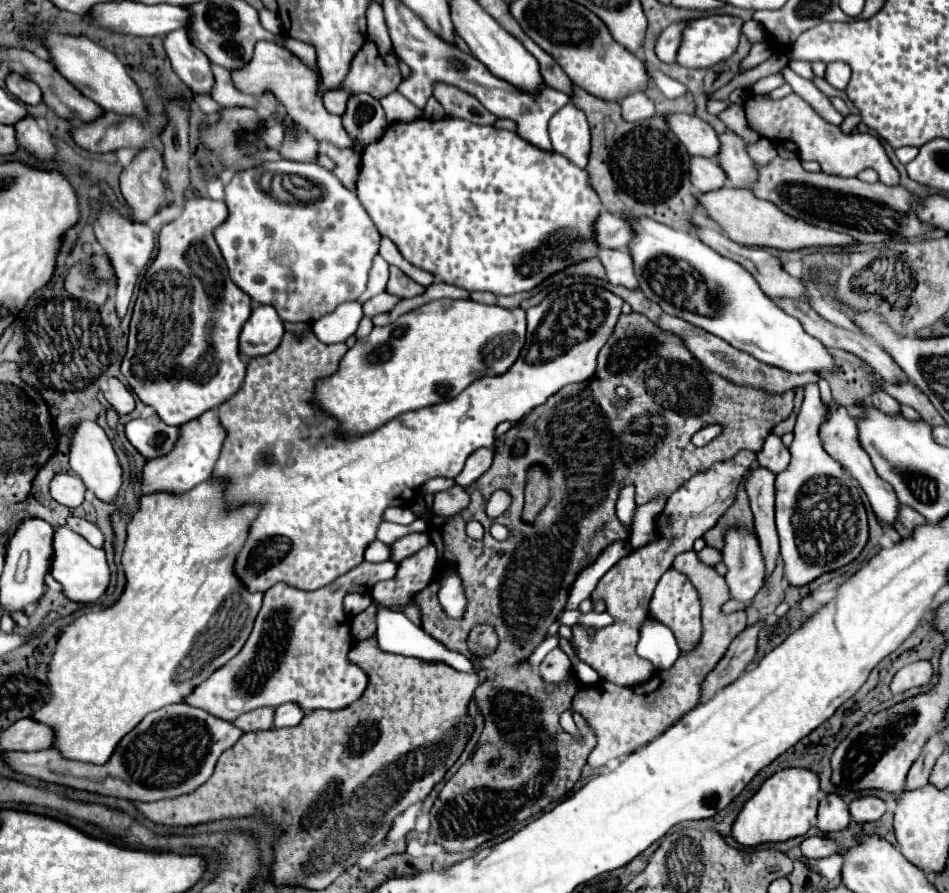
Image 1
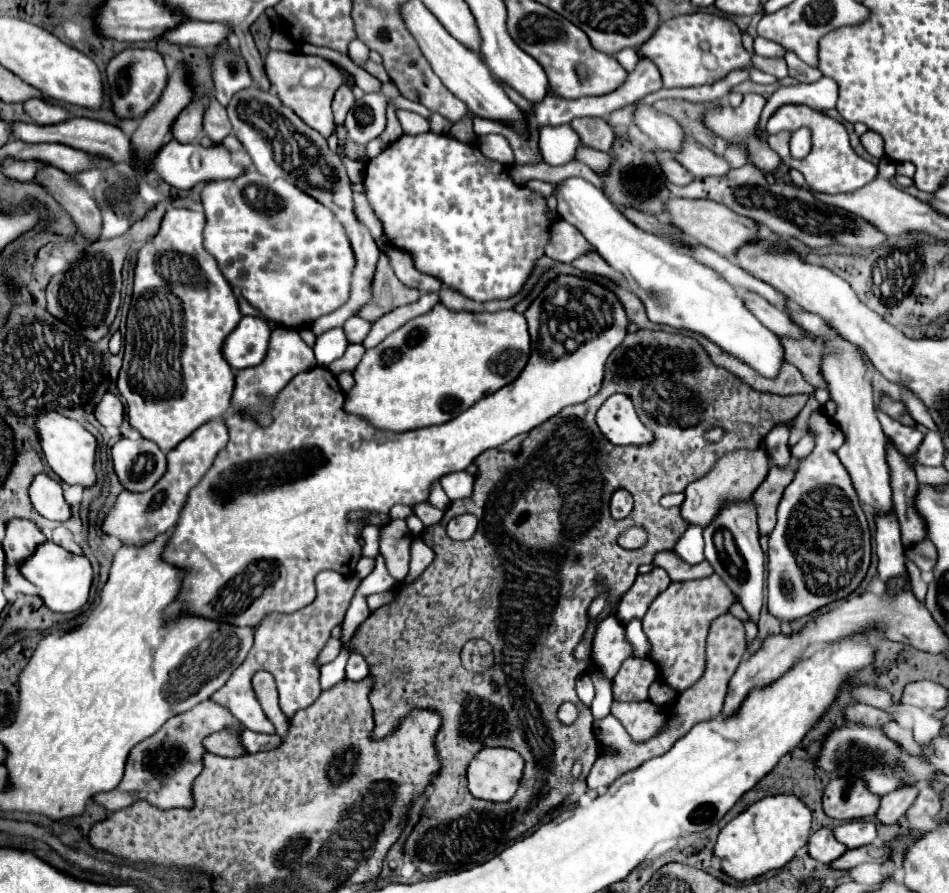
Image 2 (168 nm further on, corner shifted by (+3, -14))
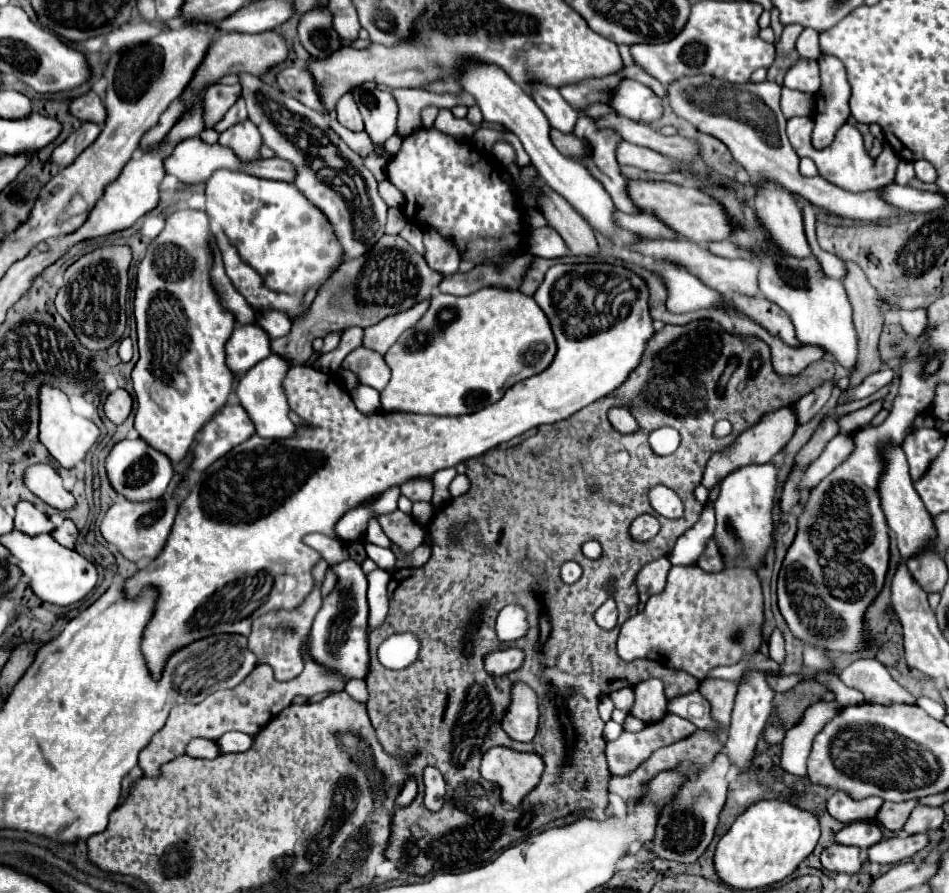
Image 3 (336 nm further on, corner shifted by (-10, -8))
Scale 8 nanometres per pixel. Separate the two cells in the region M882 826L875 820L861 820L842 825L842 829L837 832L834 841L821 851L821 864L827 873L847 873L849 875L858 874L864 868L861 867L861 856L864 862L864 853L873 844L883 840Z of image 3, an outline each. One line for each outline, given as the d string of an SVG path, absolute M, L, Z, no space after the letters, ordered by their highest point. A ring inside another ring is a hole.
M861 820L842 825L834 842L841 845L858 846L863 853L873 844L883 840L882 826L875 820Z
M832 842L821 851L821 864L827 873L858 874L864 868L861 867L861 856L864 862L864 853L858 846L841 845Z

